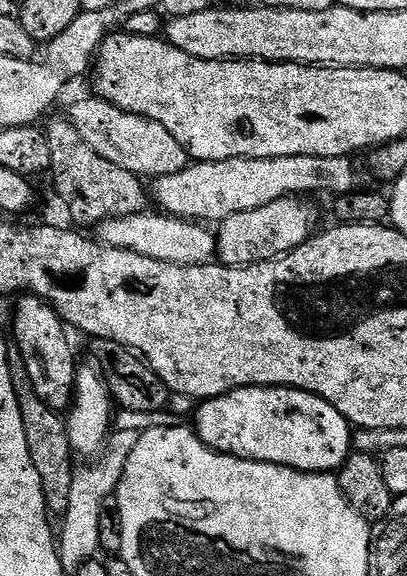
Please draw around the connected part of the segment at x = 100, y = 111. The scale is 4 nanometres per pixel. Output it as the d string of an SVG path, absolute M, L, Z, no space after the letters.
M101 97L81 99L69 111L69 117L81 132L85 144L89 144L89 148L93 148L97 156L105 156L109 164L117 164L117 168L125 168L125 172L133 172L144 180L173 176L189 165L189 152L180 144L177 136L169 132L169 128L157 124L157 120L125 112Z

